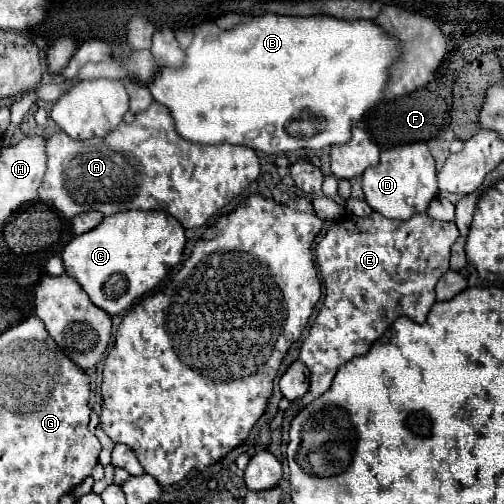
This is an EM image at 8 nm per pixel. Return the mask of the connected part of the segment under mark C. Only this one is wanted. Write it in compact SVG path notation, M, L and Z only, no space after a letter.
M116 212L106 216L94 230L72 238L62 250L62 262L66 274L82 286L90 300L116 316L166 278L168 270L182 260L184 244L184 228L166 212Z

